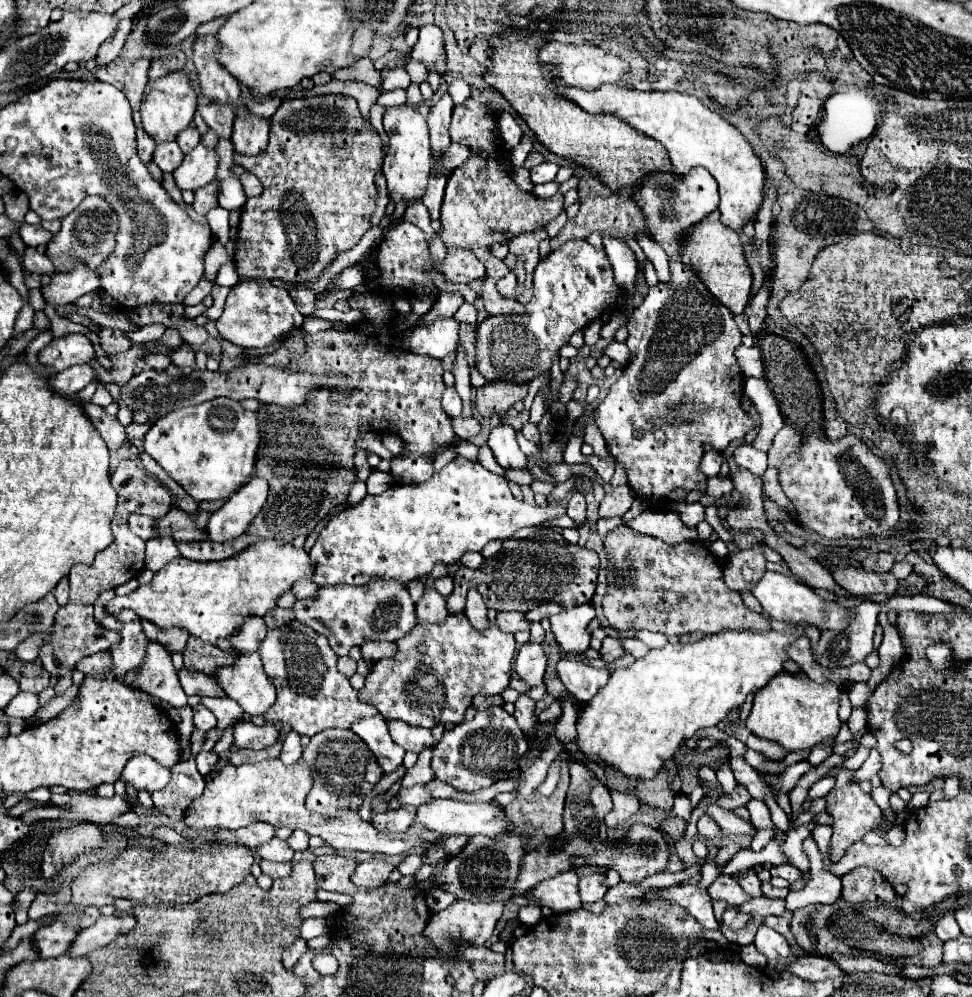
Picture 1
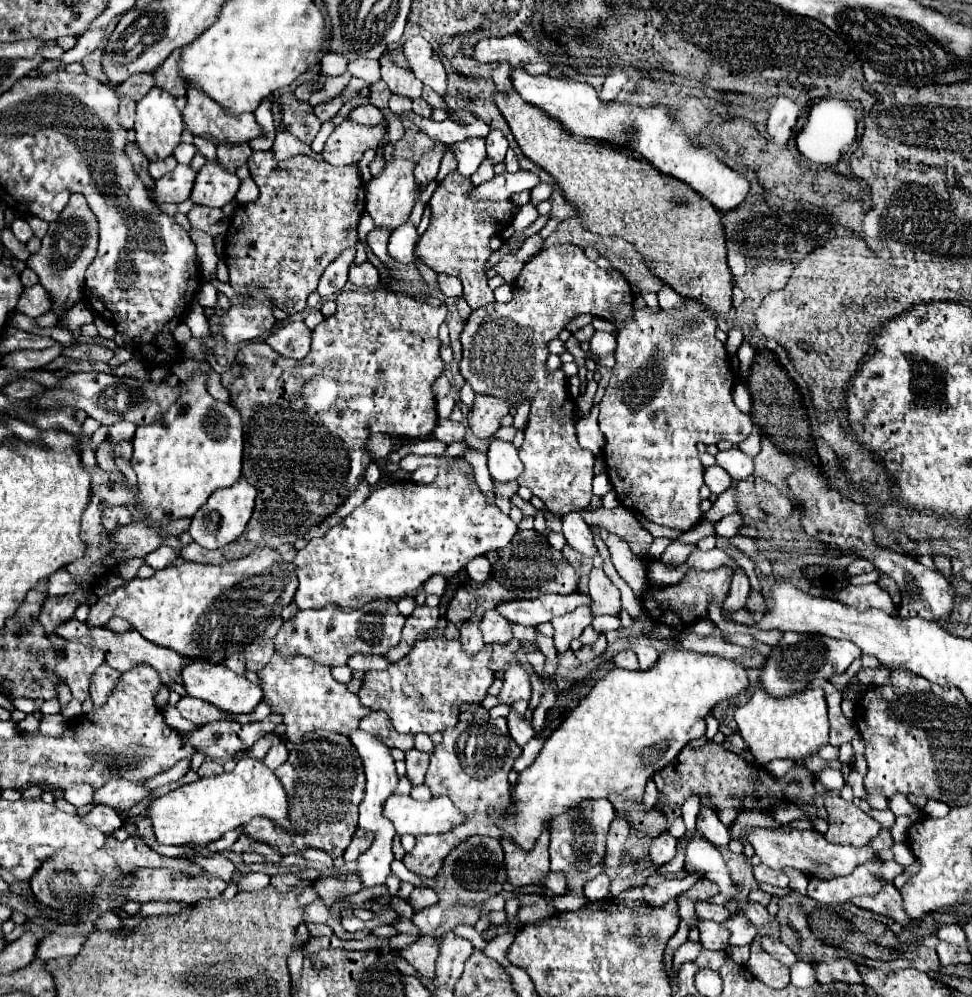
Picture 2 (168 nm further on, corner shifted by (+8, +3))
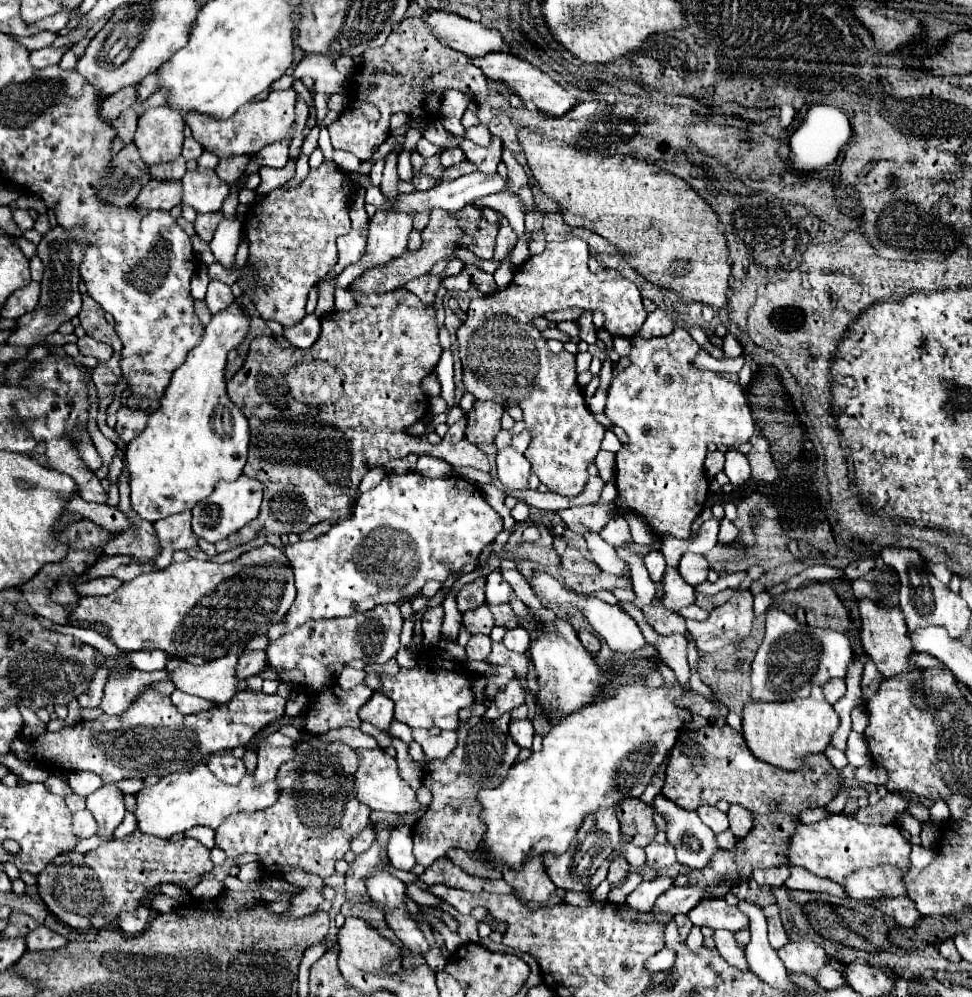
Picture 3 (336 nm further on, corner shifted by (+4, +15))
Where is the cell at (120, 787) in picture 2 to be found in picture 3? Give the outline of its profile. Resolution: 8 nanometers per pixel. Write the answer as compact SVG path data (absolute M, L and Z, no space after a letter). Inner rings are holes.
M103 785L87 797L87 811L93 813L99 829L97 835L103 841L109 841L117 825L123 821L127 809L123 803L123 793L113 785Z

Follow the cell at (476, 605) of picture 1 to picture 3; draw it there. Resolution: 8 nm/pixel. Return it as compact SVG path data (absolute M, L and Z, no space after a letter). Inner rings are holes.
M471 635L467 647L467 659L473 659L473 661L485 661L487 655L491 653L491 639L489 635Z

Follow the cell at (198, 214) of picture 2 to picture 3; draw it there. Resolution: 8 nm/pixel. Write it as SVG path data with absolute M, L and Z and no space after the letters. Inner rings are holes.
M217 211L217 213L207 213L207 215L197 215L195 219L195 233L205 241L209 243L213 239L213 233L217 229L217 225L223 221L223 213Z

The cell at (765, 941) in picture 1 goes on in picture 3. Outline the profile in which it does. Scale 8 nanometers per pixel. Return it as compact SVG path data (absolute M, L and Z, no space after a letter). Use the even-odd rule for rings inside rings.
M795 941L779 949L779 957L789 973L803 973L815 979L815 975L829 961L825 949L813 941Z

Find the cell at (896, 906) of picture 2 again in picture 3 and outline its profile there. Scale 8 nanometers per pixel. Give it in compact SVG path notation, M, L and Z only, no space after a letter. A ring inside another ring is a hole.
M887 897L887 899L881 899L879 909L885 915L893 917L903 927L911 927L919 919L919 911L915 909L915 903L909 897Z

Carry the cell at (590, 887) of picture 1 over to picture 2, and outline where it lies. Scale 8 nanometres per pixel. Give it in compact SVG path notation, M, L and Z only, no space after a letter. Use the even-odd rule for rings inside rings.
M599 873L595 879L587 881L583 887L583 893L589 901L601 901L609 895L609 877L605 873Z

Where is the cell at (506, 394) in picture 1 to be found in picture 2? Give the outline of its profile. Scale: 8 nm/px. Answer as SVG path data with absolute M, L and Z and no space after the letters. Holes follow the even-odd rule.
M475 395L473 407L469 411L469 427L479 439L489 439L501 427L501 417L507 415L511 403L499 397Z

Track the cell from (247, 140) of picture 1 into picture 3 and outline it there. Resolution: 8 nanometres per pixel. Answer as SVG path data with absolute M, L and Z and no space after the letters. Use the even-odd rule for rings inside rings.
M229 157L229 159L221 159L219 165L217 165L217 169L215 169L215 173L217 173L217 177L221 177L221 181L225 181L231 187L245 173L247 163L249 163L249 157Z

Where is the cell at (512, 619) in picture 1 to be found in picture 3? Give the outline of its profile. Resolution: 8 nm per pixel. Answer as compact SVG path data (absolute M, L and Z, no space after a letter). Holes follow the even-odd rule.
M487 605L463 613L463 621L461 621L461 623L463 623L463 627L465 627L471 635L475 635L475 633L485 633L485 635L489 635L491 629L495 627L493 615L491 615L491 611L489 611Z

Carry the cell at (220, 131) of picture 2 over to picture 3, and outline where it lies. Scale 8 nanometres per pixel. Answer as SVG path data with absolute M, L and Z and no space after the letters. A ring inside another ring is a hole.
M293 89L271 91L265 101L259 101L259 103L251 101L251 103L243 105L227 121L203 117L201 113L187 113L183 119L191 127L193 139L199 141L199 145L205 151L215 153L219 159L239 157L239 155L255 155L265 145L271 145L275 141L283 141L289 137L289 129L295 119L295 101L297 101L297 95Z

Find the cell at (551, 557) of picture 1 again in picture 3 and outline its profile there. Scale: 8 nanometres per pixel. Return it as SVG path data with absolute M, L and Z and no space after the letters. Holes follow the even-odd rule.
M479 577L475 579L473 583L469 585L463 585L457 595L455 595L455 601L457 601L457 609L461 613L469 611L469 609L477 609L485 603L483 599L483 591L485 591L485 577Z

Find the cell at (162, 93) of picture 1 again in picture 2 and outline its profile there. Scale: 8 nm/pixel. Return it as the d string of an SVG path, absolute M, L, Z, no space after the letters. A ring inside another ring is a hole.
M151 87L151 91L141 101L137 101L137 115L135 115L137 137L135 137L135 141L137 141L139 149L143 149L143 153L151 161L171 155L173 149L179 145L181 131L185 129L185 125L183 125L183 117L181 117L181 111L177 109L175 101L177 101L175 95L167 93L165 89L159 89L159 87Z

